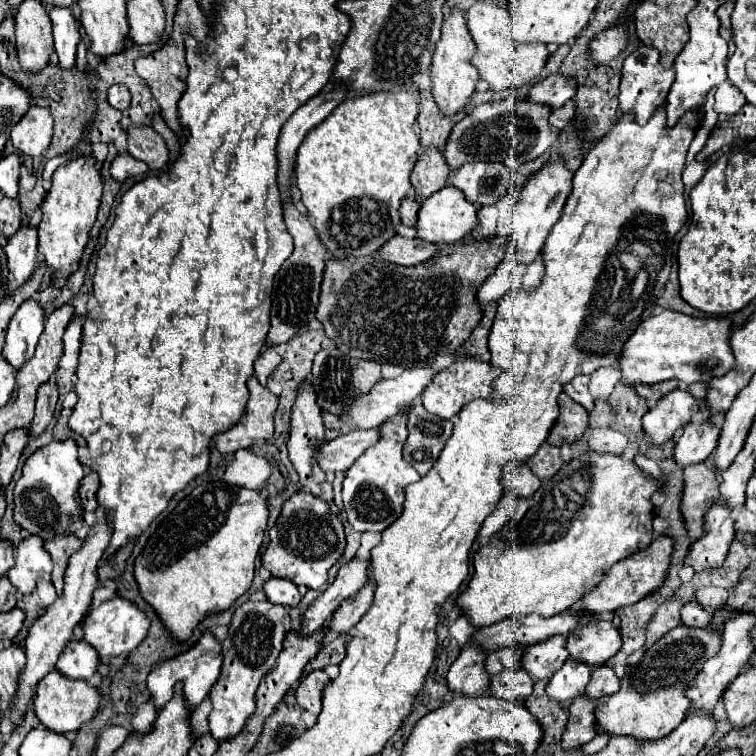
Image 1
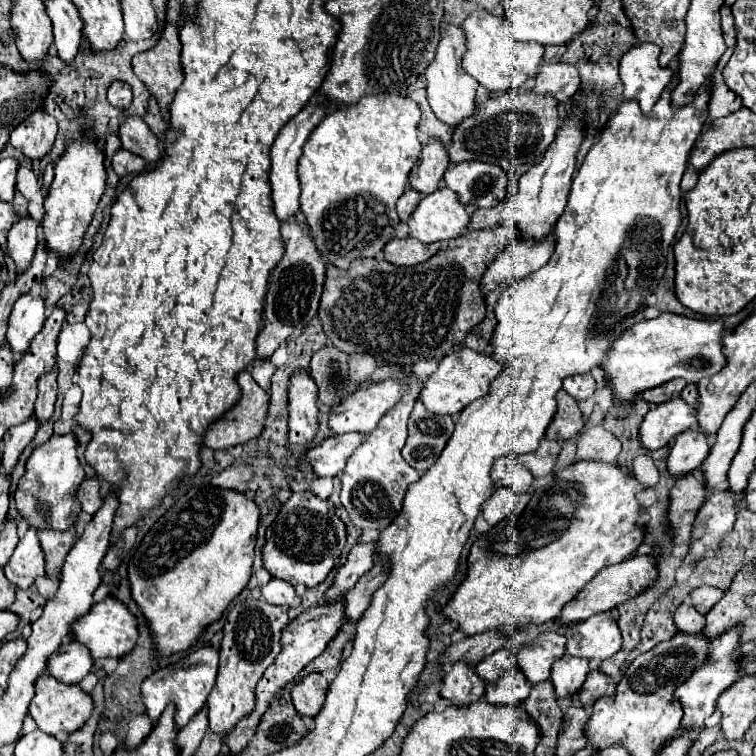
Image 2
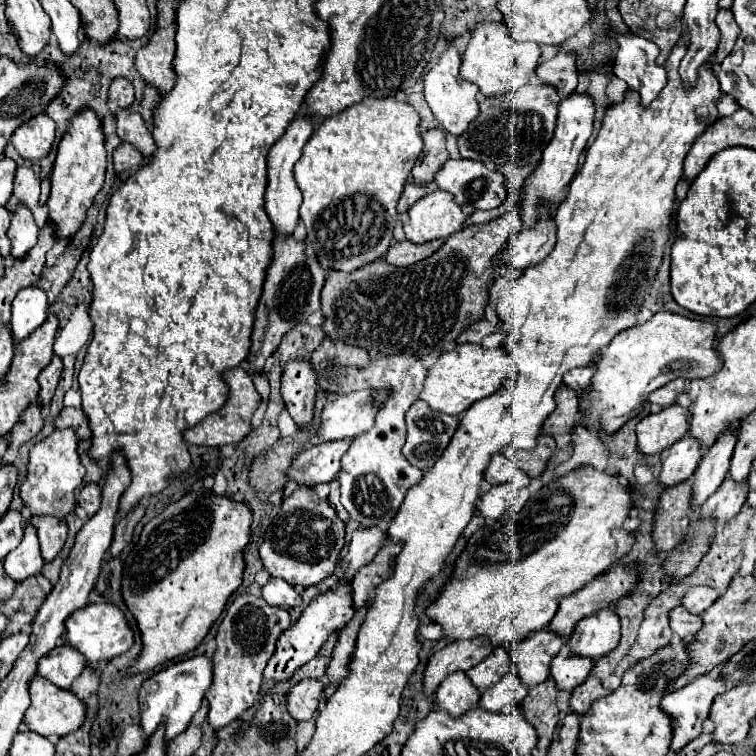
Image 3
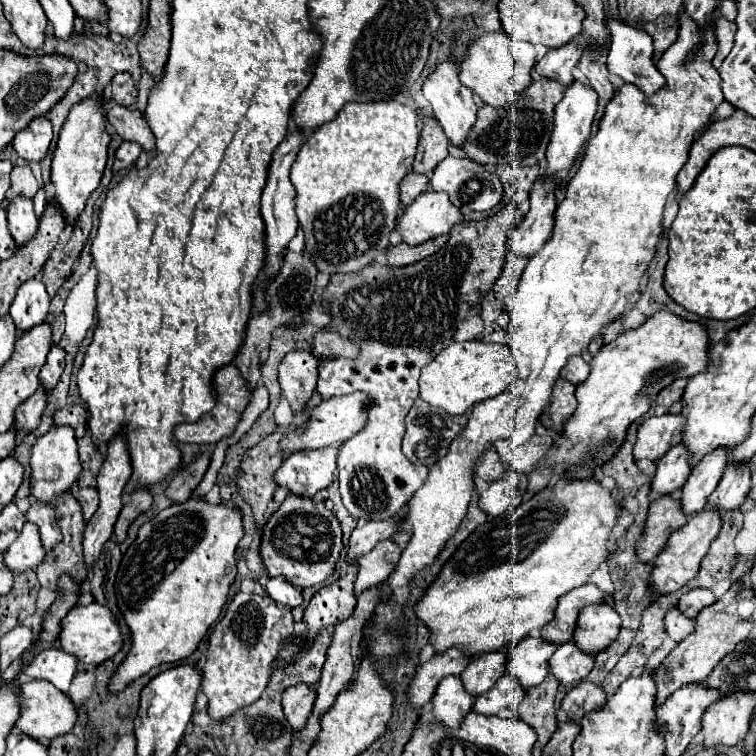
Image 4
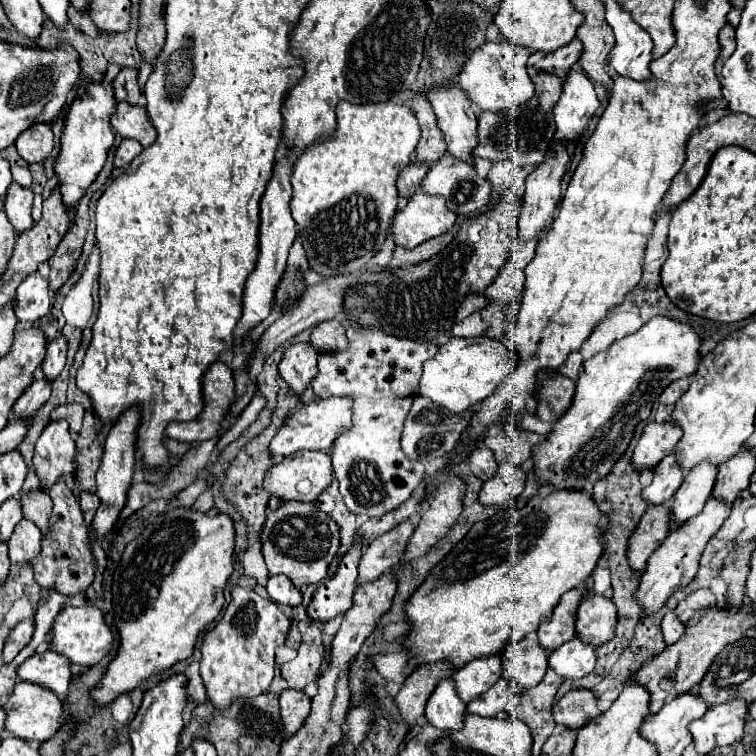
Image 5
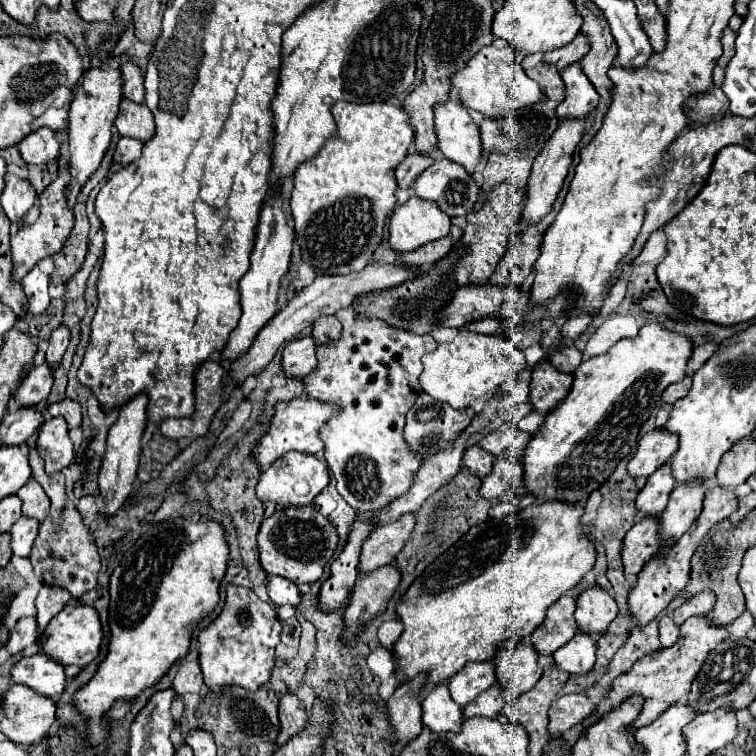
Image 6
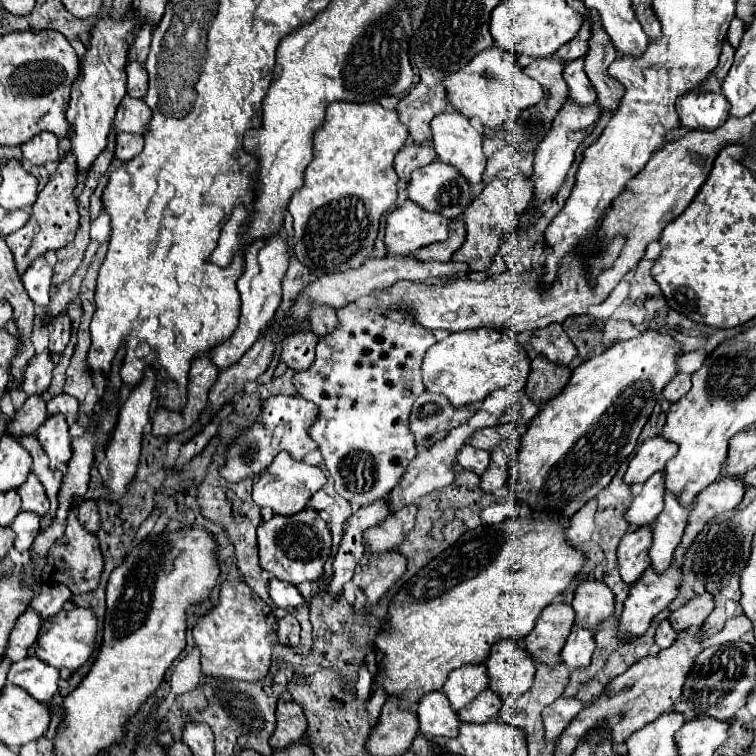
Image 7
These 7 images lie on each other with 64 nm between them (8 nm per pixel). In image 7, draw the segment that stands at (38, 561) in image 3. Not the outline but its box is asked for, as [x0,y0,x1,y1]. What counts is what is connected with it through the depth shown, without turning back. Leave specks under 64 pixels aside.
[12,512,40,552]

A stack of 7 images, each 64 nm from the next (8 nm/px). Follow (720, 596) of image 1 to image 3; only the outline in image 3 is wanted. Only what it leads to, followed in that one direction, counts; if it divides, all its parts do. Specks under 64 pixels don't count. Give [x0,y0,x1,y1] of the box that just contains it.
[682,586,720,614]

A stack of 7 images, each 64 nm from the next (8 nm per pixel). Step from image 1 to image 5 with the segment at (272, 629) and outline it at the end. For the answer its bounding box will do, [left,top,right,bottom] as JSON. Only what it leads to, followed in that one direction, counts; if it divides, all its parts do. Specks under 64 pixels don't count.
[200,588,292,710]

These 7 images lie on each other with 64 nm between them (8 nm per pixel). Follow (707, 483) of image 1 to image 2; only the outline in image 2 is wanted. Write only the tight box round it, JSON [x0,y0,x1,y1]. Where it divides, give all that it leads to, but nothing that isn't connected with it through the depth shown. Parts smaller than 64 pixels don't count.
[670,470,708,544]

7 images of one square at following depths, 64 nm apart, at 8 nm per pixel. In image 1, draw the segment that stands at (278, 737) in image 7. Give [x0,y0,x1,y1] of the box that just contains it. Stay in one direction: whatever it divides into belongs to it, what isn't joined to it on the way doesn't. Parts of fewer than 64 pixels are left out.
[296,670,330,714]

